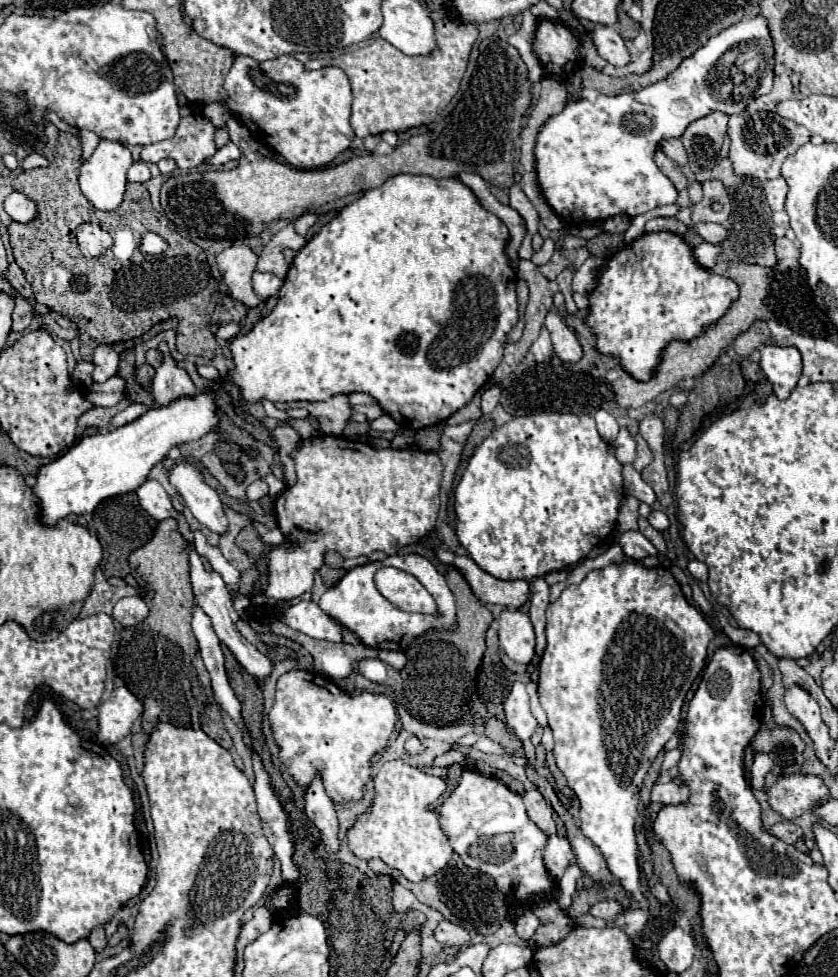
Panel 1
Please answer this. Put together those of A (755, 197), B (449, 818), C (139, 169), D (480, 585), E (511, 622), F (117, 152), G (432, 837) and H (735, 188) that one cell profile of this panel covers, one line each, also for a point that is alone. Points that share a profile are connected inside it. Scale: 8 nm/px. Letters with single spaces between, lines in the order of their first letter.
A H
B
C
D
E
F
G

